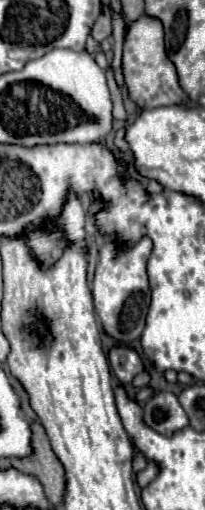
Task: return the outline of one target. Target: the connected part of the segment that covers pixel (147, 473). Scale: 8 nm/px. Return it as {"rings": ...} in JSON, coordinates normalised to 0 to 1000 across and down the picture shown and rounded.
{"rings":[[[722,908],[722,916],[693,920],[693,924],[663,931],[668,949],[683,951],[683,955],[712,955],[712,951],[751,939],[751,931],[761,931],[761,912],[751,912],[751,908]]]}

